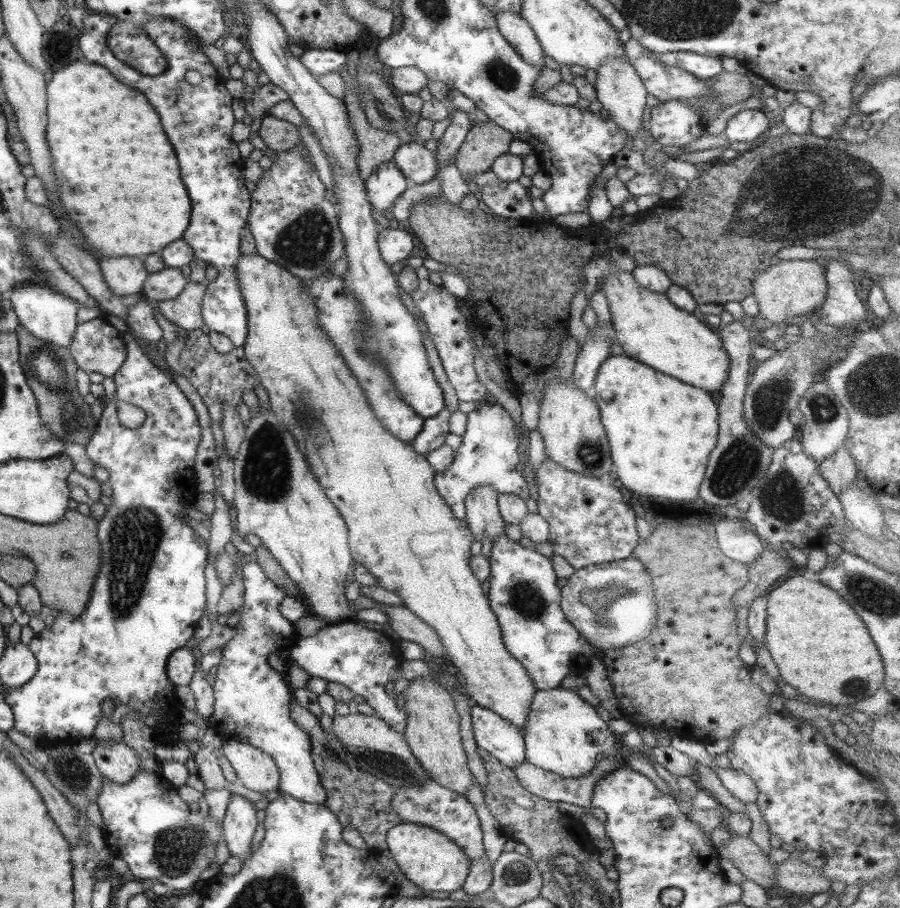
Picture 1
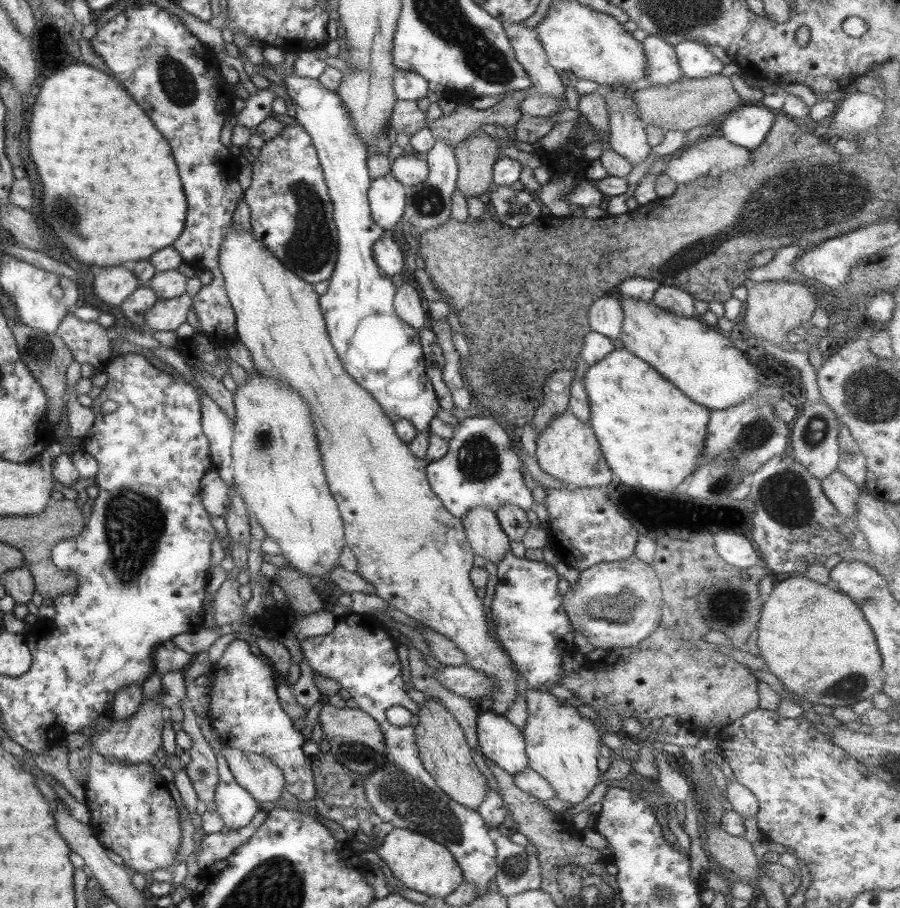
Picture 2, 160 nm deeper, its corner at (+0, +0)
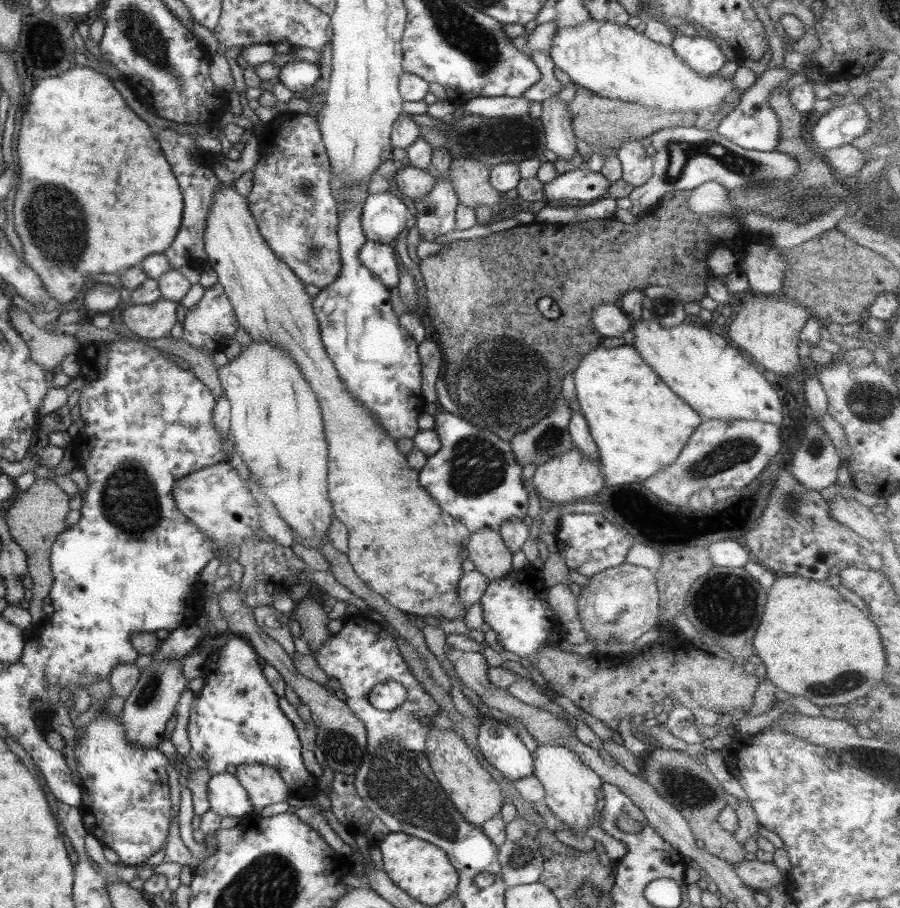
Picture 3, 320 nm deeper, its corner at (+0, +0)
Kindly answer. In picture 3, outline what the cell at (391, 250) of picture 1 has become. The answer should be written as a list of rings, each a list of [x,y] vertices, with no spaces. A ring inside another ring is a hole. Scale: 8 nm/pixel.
[[[365,241],[357,259],[385,288],[391,289],[398,283],[399,269],[390,245]]]

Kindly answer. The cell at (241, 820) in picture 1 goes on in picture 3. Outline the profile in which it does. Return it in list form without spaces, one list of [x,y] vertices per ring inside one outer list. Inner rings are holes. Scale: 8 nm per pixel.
[[[232,770],[211,775],[207,781],[209,811],[224,816],[242,818],[253,811],[246,796],[246,790],[238,783]]]

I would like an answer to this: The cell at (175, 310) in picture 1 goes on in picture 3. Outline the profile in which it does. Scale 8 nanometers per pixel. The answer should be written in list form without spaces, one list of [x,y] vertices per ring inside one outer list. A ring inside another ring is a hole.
[[[159,299],[151,304],[129,305],[121,313],[122,323],[134,338],[155,340],[169,335],[176,321],[177,302]]]

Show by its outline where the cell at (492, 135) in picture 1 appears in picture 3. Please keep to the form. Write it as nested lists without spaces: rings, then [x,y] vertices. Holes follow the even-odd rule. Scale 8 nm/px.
[[[457,158],[449,165],[449,181],[458,202],[469,208],[503,204],[502,195],[489,185],[490,169],[479,161]]]

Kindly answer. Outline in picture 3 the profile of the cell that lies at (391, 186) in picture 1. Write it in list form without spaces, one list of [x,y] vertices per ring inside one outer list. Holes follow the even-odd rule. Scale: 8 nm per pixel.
[[[389,191],[367,195],[360,212],[364,240],[391,245],[397,239],[397,234],[410,223],[405,206]]]

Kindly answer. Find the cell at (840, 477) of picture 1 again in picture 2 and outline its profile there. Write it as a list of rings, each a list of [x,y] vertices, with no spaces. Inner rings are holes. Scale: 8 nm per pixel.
[[[834,470],[829,476],[820,480],[820,487],[827,500],[841,516],[851,520],[856,518],[855,501],[860,492],[853,481]]]

